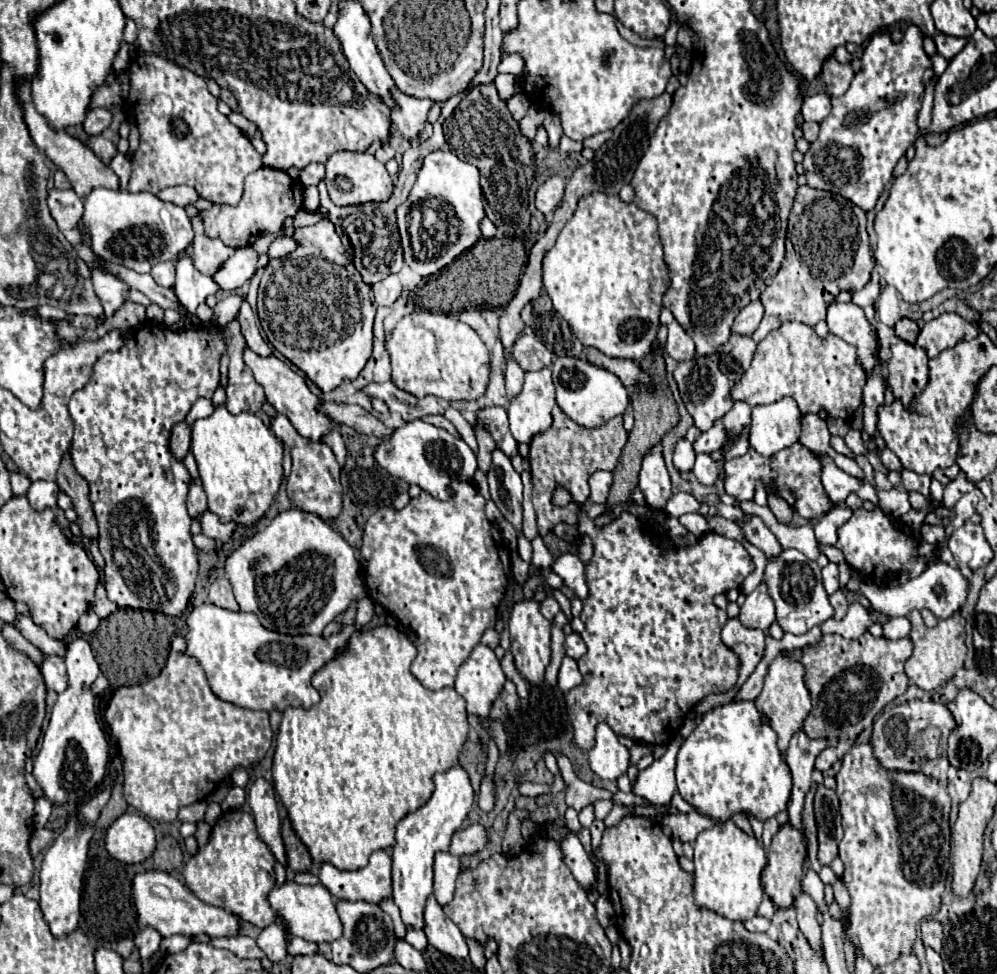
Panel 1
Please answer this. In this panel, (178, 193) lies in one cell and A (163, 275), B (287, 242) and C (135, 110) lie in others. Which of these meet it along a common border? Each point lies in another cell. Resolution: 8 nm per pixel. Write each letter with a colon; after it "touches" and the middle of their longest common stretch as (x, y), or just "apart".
A: apart
B: apart
C: touches (178, 185)

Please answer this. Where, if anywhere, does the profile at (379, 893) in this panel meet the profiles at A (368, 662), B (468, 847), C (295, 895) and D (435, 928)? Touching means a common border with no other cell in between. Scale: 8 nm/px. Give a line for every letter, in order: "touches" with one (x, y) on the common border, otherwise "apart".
A: touches (357, 868)
B: apart
C: touches (328, 890)
D: apart

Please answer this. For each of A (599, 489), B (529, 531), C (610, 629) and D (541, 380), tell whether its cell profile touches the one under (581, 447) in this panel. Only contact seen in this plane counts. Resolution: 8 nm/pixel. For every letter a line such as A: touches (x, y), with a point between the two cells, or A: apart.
A: touches (589, 478)
B: touches (532, 502)
C: touches (579, 518)
D: touches (548, 429)

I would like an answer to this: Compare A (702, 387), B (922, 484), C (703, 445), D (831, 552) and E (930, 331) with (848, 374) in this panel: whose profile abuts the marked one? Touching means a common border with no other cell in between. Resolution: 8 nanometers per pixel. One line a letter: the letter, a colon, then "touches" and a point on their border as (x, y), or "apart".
A: touches (730, 393)
B: apart
C: touches (744, 402)
D: apart
E: apart

